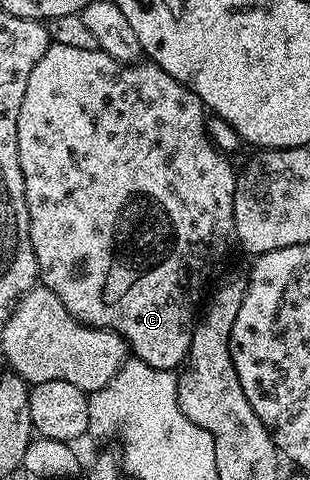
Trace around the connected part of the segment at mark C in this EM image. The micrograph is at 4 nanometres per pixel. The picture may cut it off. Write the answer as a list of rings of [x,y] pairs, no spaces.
[[[51,43],[40,55],[36,67],[32,67],[32,75],[28,75],[28,87],[24,87],[24,103],[20,103],[20,115],[18,116],[18,126],[16,135],[18,136],[18,158],[20,159],[20,171],[24,179],[24,191],[26,192],[26,206],[28,207],[28,219],[30,220],[30,238],[32,239],[32,251],[36,255],[38,264],[38,276],[41,284],[46,285],[54,292],[56,299],[64,303],[64,307],[74,316],[75,319],[82,322],[83,325],[90,325],[94,329],[110,329],[113,333],[119,333],[126,341],[129,352],[137,360],[148,363],[148,367],[153,369],[173,369],[177,370],[185,362],[190,344],[192,343],[192,331],[196,314],[199,312],[200,304],[198,300],[202,297],[202,288],[206,285],[206,276],[214,269],[214,264],[229,251],[235,244],[234,223],[233,223],[233,197],[236,169],[230,166],[231,159],[227,154],[217,148],[211,141],[206,125],[208,120],[207,110],[198,98],[188,87],[184,87],[168,71],[164,71],[159,65],[153,63],[135,63],[133,65],[122,65],[116,59],[112,59],[108,53],[103,53],[101,49],[81,49],[80,47],[64,47]]]

